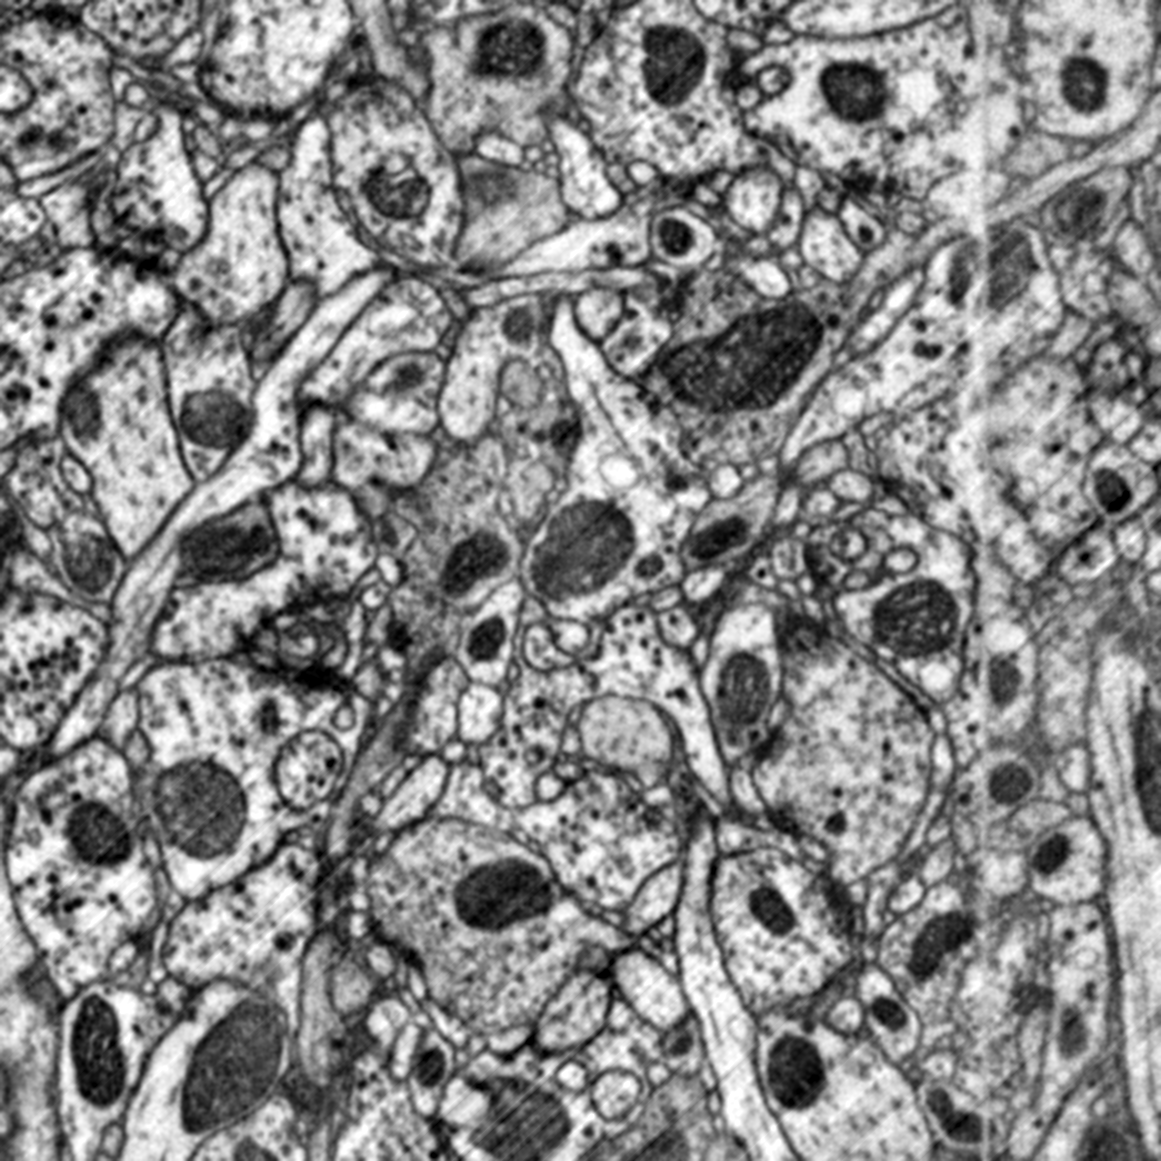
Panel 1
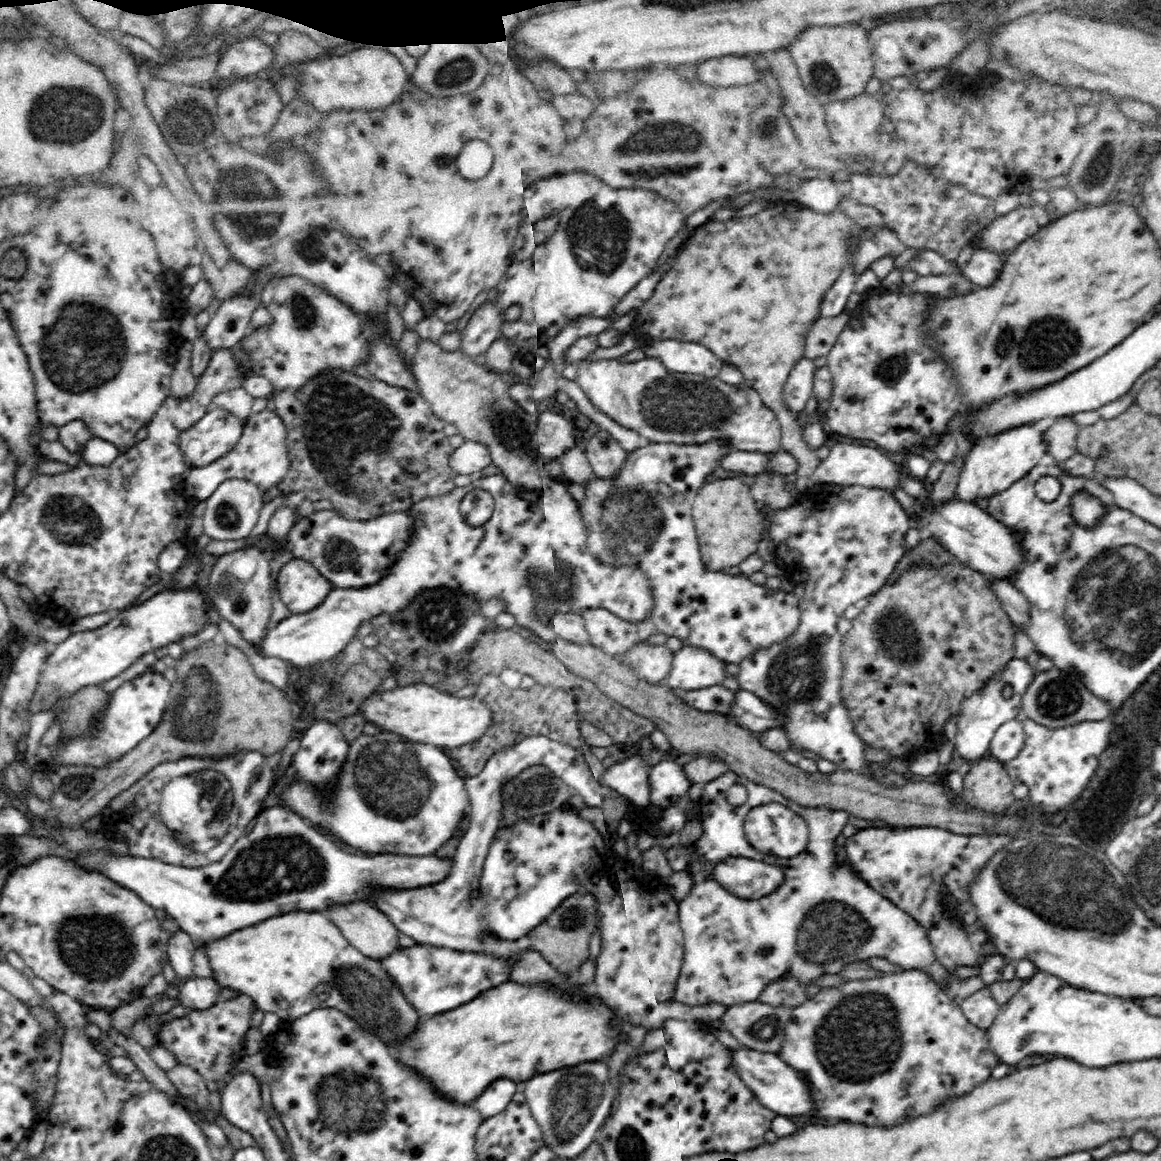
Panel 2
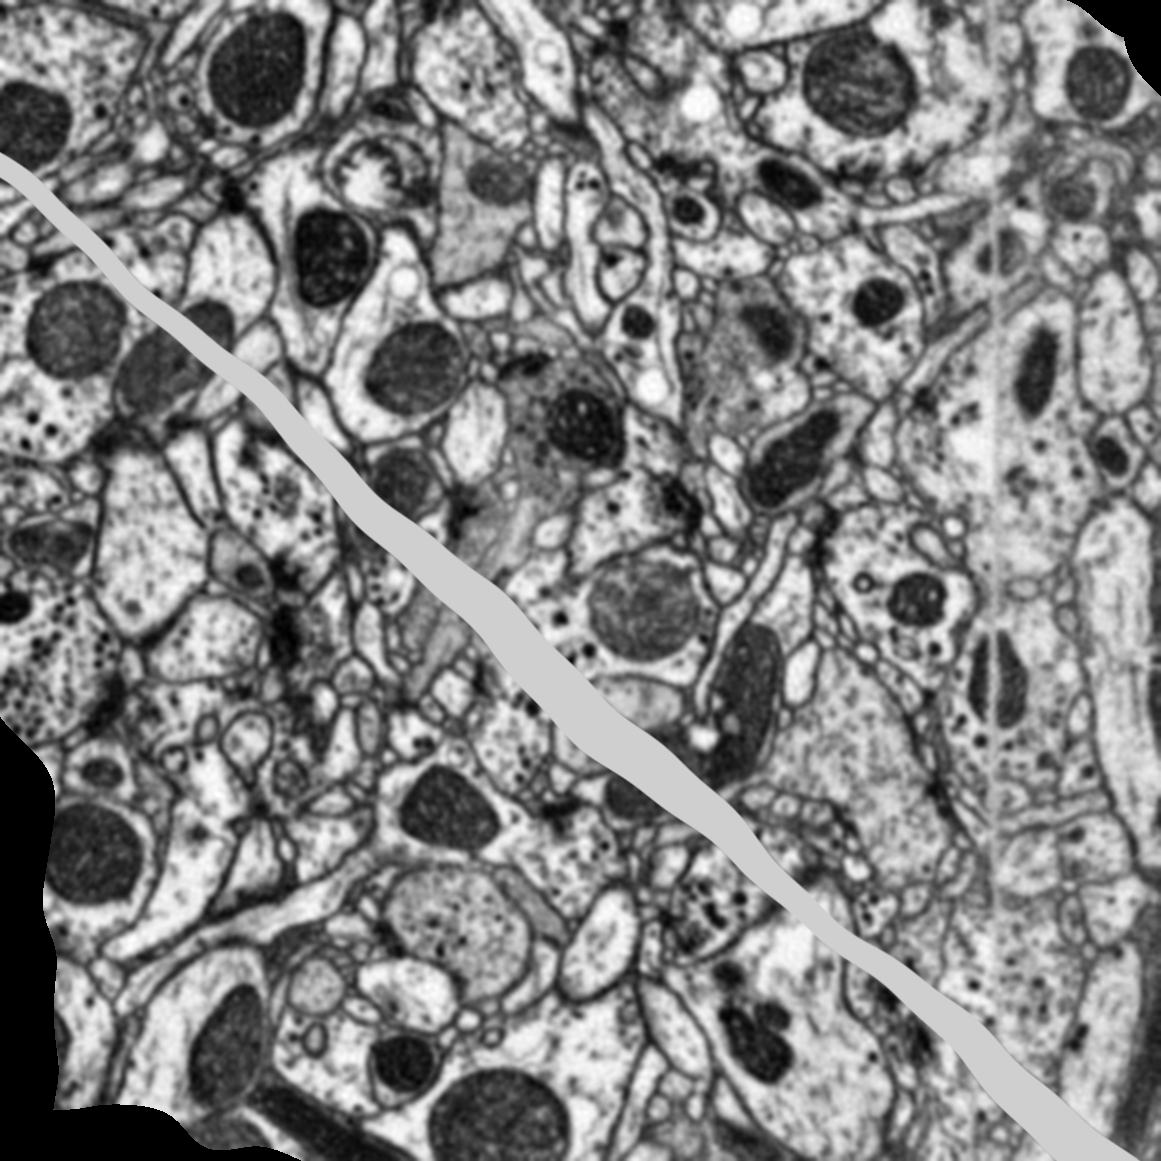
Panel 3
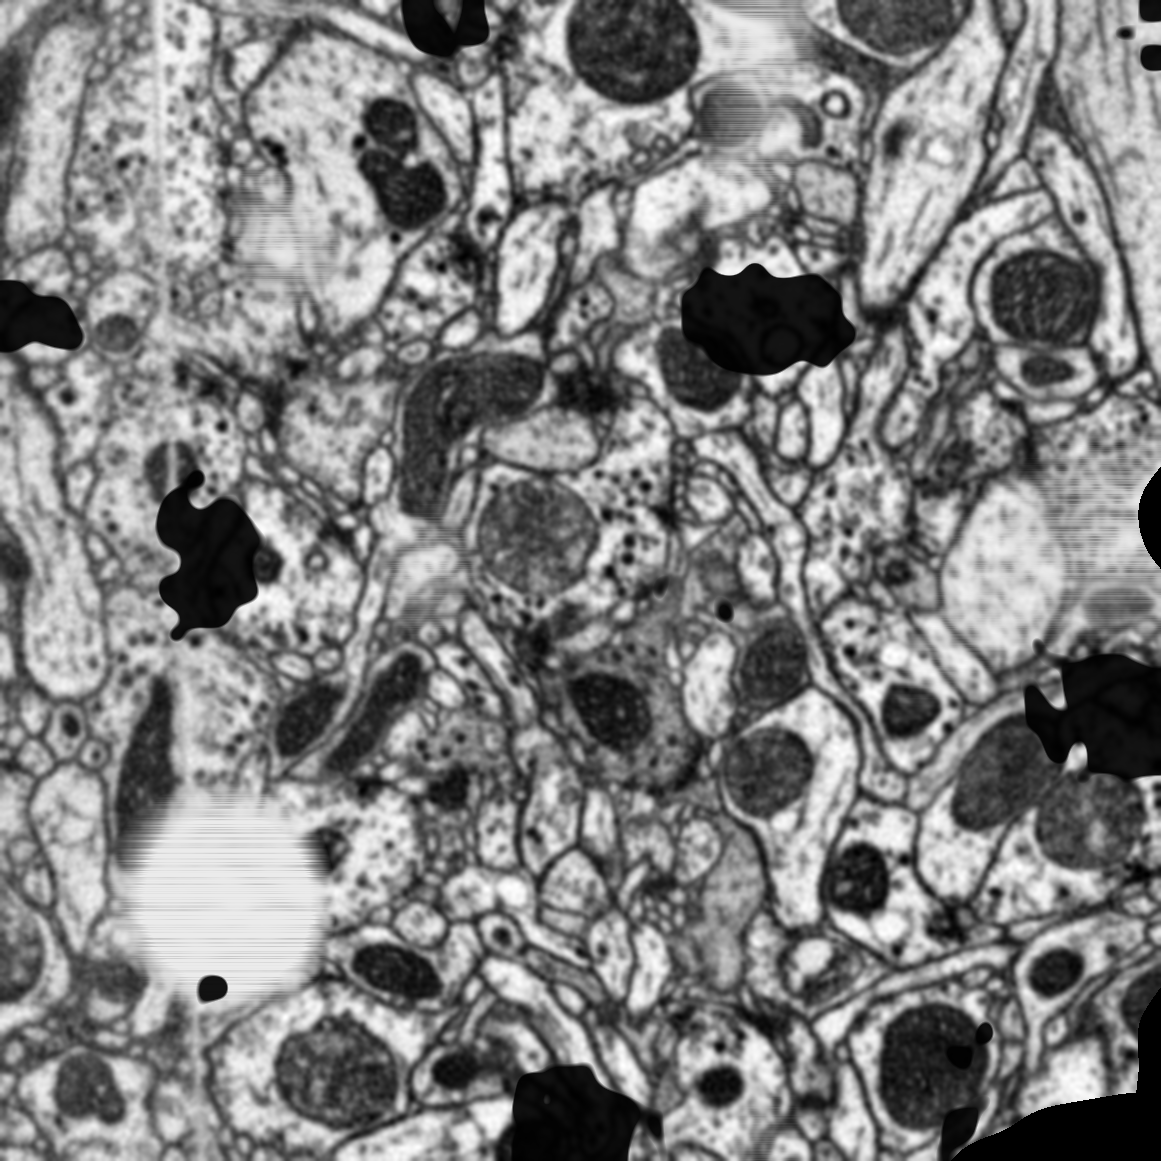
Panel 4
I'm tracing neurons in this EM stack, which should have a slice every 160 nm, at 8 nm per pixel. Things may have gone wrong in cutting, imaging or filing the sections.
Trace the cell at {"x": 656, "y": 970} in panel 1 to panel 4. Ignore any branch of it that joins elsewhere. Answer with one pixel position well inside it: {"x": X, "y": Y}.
{"x": 442, "y": 103}

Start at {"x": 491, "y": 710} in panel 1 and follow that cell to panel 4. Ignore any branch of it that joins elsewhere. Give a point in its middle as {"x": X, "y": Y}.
{"x": 709, "y": 500}

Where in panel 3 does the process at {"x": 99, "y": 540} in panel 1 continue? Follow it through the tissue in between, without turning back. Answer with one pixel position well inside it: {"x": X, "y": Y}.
{"x": 64, "y": 543}

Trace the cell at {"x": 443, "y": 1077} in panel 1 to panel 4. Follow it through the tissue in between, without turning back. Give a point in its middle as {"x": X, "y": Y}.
{"x": 729, "y": 110}

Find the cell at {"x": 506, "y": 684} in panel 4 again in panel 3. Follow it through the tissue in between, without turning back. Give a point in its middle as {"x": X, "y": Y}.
{"x": 639, "y": 341}

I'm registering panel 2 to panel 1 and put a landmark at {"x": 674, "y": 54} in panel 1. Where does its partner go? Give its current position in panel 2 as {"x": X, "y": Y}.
{"x": 52, "y": 526}

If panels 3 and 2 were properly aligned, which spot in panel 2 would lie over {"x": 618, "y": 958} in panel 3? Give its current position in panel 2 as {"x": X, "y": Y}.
{"x": 944, "y": 504}

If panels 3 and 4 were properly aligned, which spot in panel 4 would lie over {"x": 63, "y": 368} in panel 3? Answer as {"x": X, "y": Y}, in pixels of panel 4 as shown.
{"x": 1101, "y": 779}

